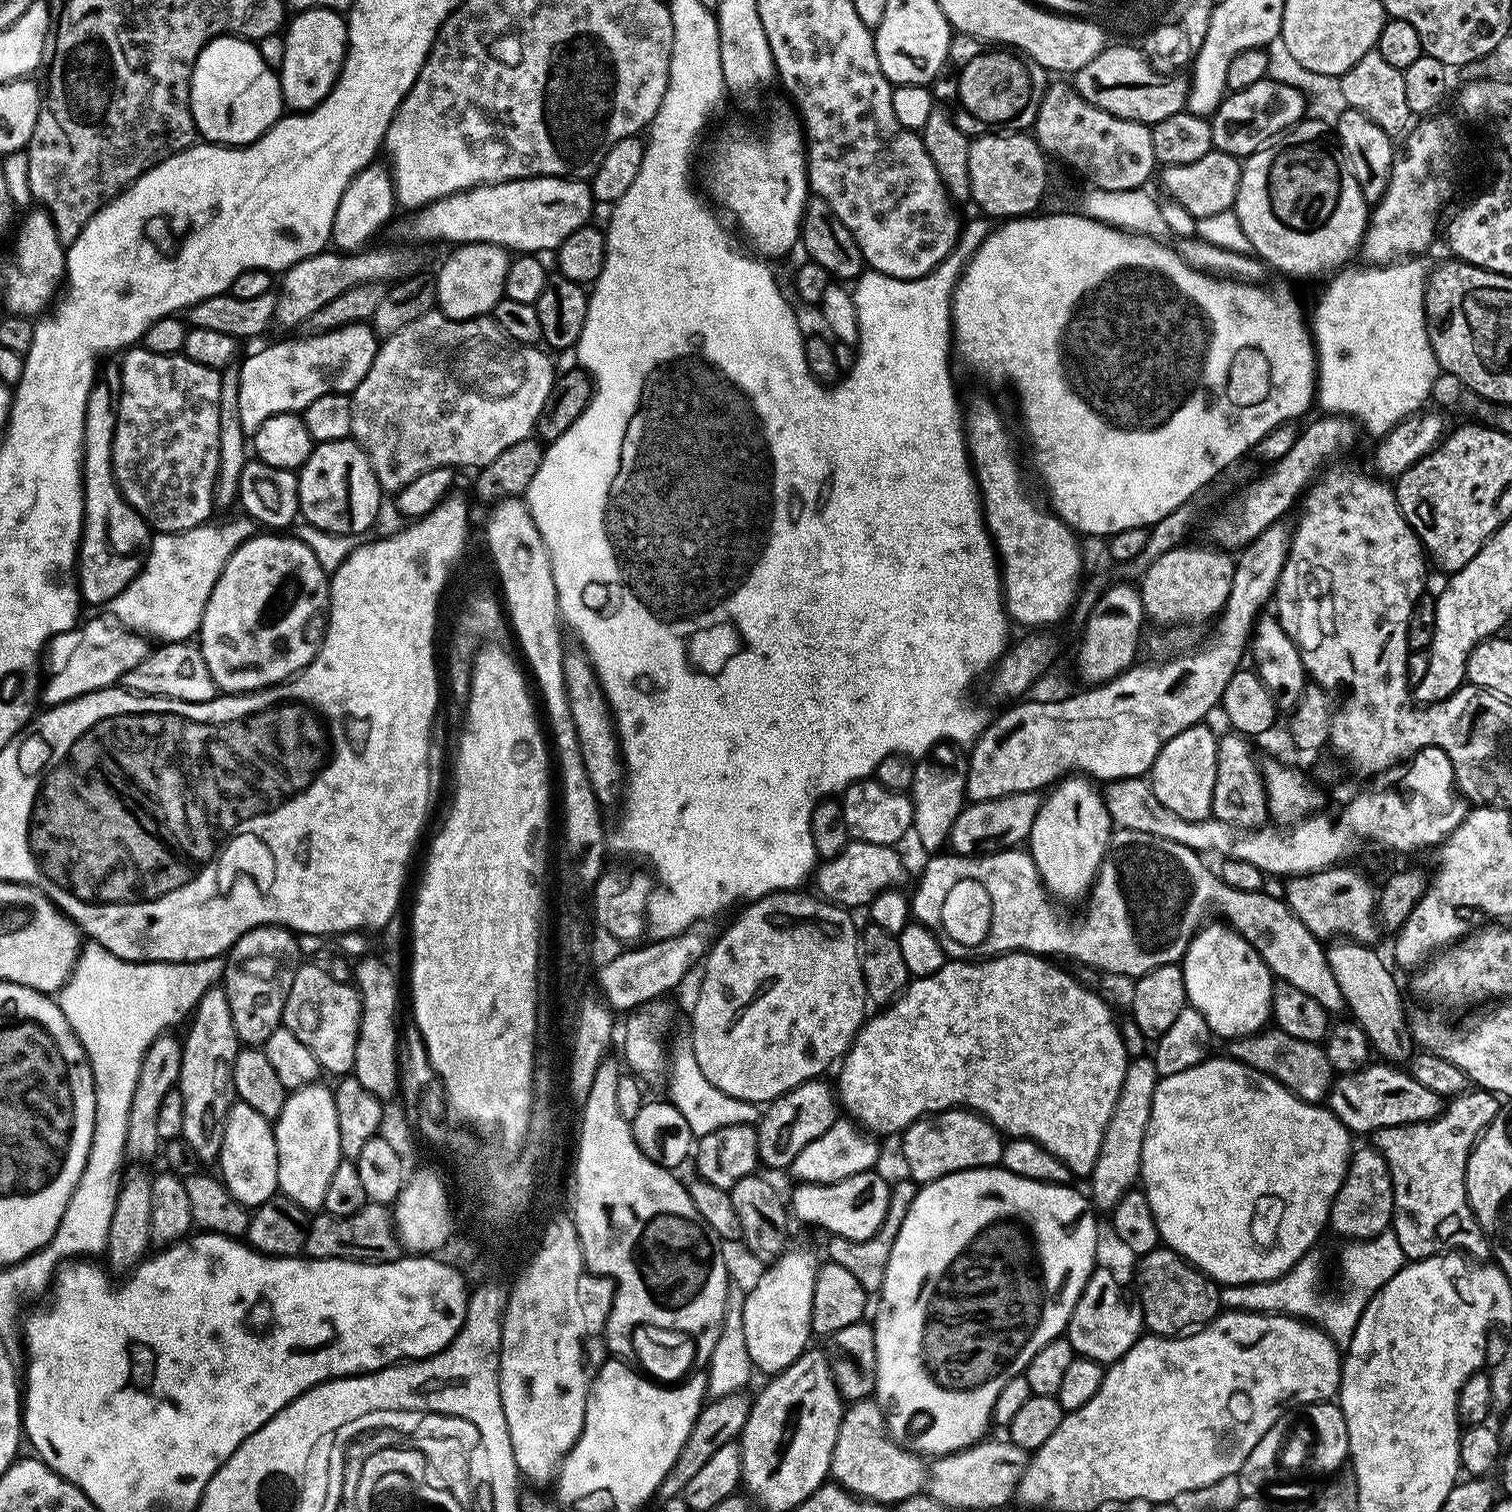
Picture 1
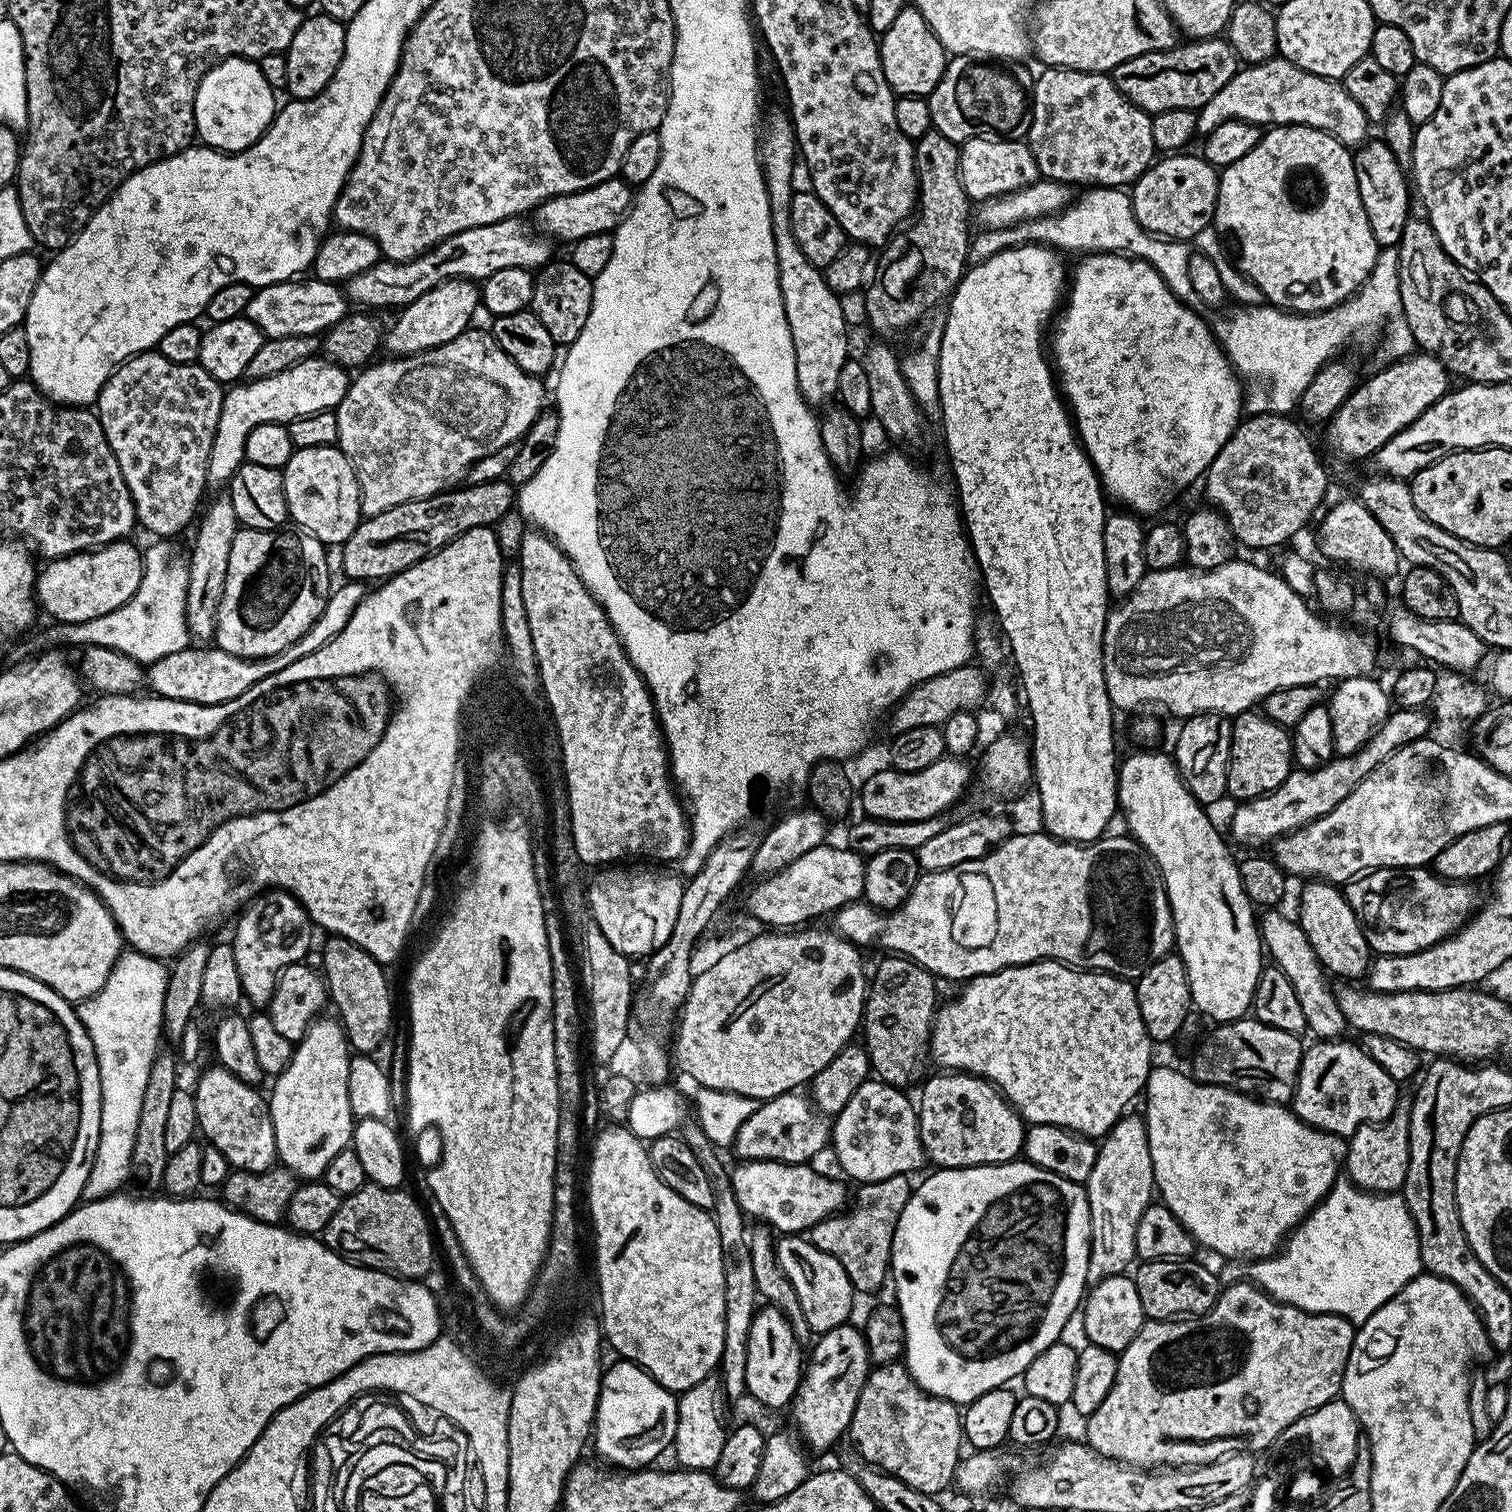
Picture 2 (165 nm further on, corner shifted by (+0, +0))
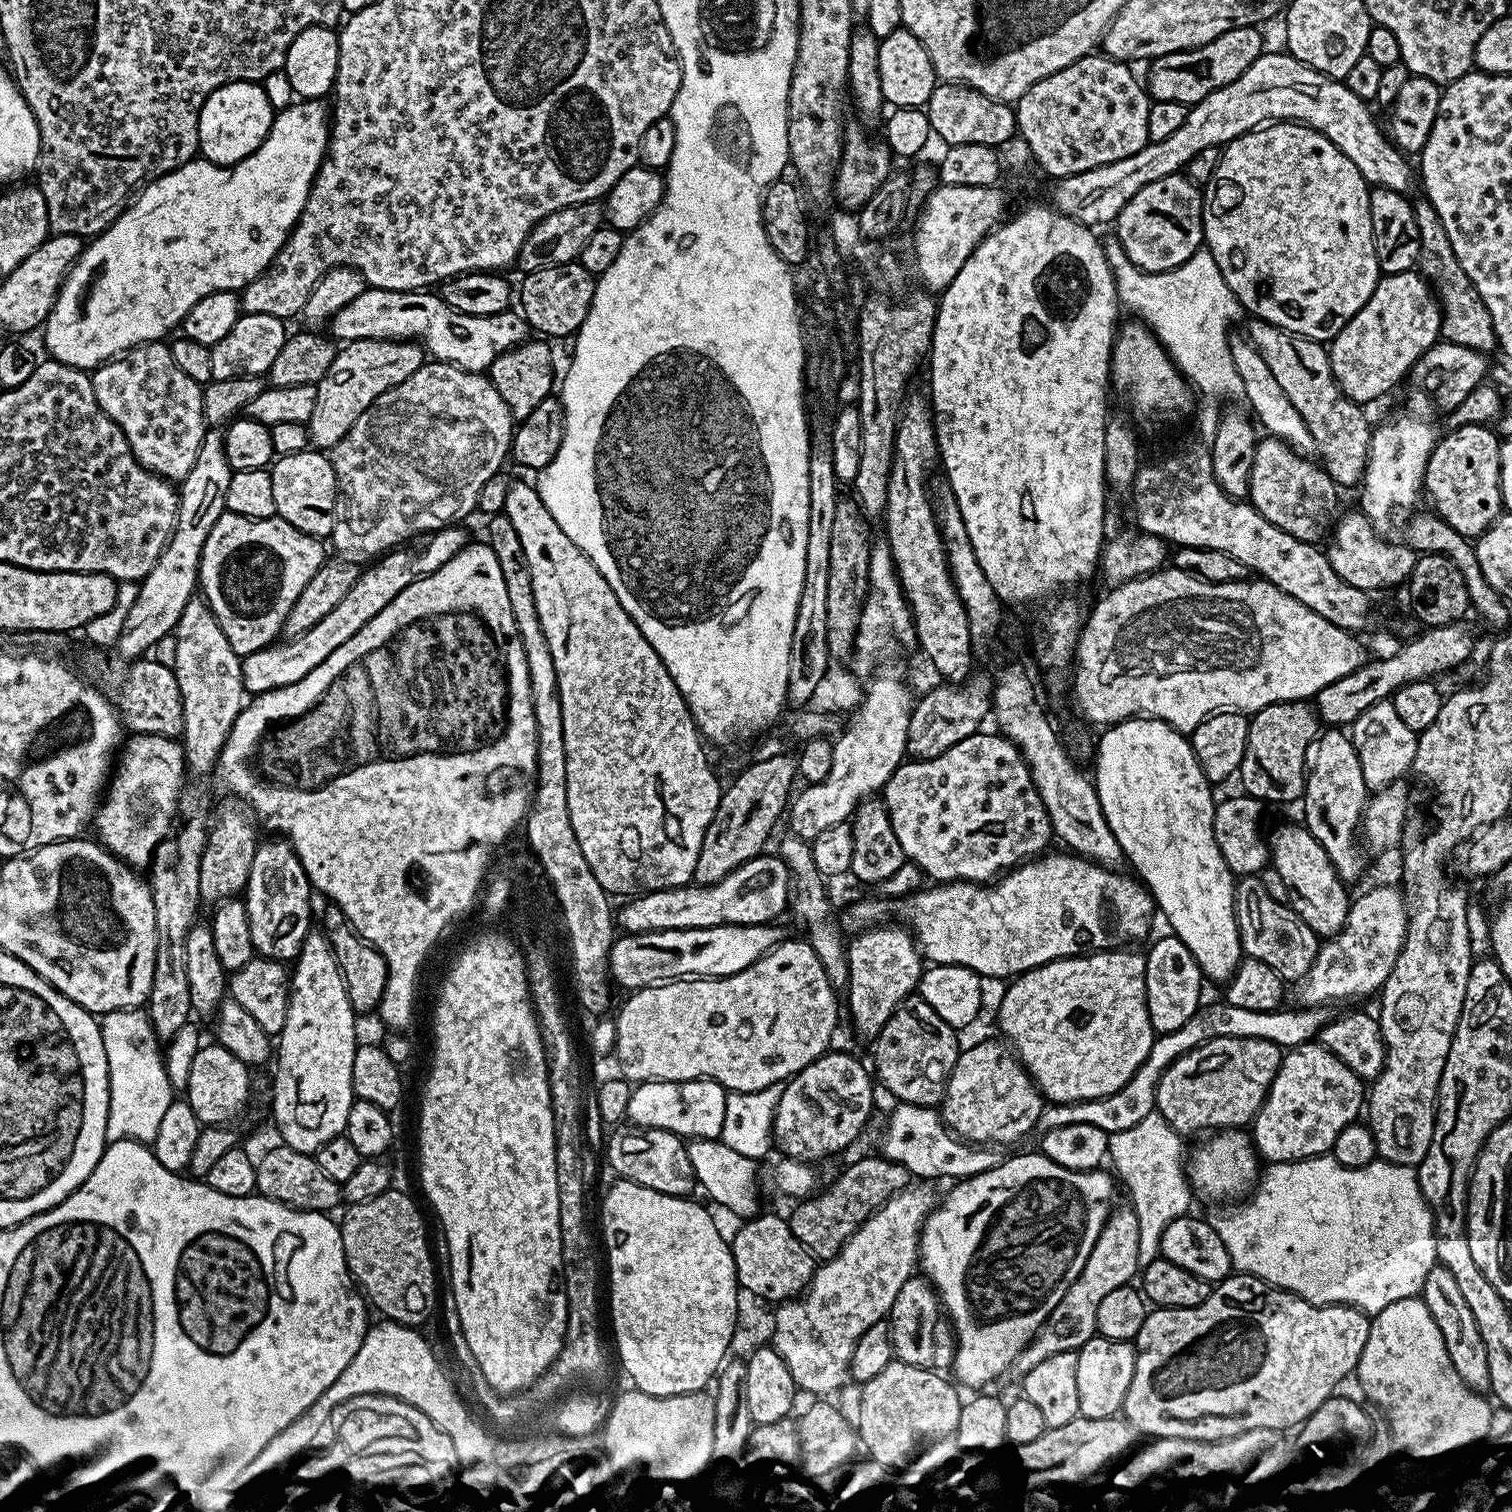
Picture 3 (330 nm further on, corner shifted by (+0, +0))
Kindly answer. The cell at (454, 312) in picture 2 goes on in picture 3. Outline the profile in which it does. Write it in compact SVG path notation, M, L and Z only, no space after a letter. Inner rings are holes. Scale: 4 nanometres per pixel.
M349 340L337 351L334 362L330 362L330 370L316 385L316 401L314 414L306 421L310 444L316 450L331 450L341 438L354 426L354 422L378 398L378 394L386 394L394 386L406 382L414 370L426 363L426 352L419 343L411 340Z

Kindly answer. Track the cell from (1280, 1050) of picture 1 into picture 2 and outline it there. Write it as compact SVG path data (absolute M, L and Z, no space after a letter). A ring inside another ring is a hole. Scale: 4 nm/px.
M1254 1018L1230 1020L1213 1028L1216 1029L1203 1037L1204 1045L1197 1050L1196 1057L1192 1060L1190 1072L1195 1079L1203 1084L1223 1084L1226 1088L1234 1088L1257 1098L1263 1098L1270 1104L1287 1105L1291 1101L1306 1047L1305 1041L1300 1036L1290 1034L1286 1030L1278 1030L1274 1026L1266 1026Z

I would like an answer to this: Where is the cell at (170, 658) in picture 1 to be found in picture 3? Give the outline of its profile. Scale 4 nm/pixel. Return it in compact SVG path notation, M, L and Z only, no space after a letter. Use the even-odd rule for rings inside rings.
M445 526L435 529L425 539L429 540L421 548L414 549L413 552L392 550L381 555L373 563L377 563L373 568L365 567L361 571L360 576L356 579L356 585L348 591L346 598L342 598L342 602L338 602L338 606L334 606L334 610L330 610L330 614L326 614L322 622L310 626L306 634L285 639L283 641L285 644L273 642L268 647L260 648L257 652L251 652L248 656L243 657L241 674L244 676L245 693L259 694L285 688L294 682L302 682L302 678L306 678L306 674L310 674L314 666L322 666L322 662L326 662L326 658L330 658L330 654L334 654L334 650L338 650L342 642L358 634L358 630L362 630L362 626L366 626L366 622L370 622L374 614L378 614L389 602L398 598L398 594L402 594L406 586L410 586L422 576L434 574L434 570L446 566L446 562L450 562L454 554L464 549L470 537L462 529L456 527Z

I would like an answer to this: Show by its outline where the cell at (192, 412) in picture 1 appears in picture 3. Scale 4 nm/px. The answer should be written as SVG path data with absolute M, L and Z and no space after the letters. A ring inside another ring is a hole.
M164 342L140 344L101 364L91 378L98 406L120 427L139 464L169 482L184 481L204 441L204 389L174 366L171 347Z

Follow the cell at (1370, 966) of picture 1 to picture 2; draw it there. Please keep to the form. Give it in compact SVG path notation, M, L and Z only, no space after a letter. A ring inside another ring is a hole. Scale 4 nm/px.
M1319 878L1305 884L1308 885L1300 892L1300 928L1306 934L1321 966L1333 977L1336 975L1340 976L1336 978L1356 982L1370 967L1370 949L1368 940L1364 937L1363 926L1358 922L1354 910L1350 910L1350 902L1337 885Z

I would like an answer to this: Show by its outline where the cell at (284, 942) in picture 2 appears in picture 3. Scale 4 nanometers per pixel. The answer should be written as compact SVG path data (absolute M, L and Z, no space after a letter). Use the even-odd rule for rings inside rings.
M283 838L268 839L272 840L266 841L265 844L264 841L257 843L254 866L250 866L250 878L242 899L250 918L250 938L255 955L265 960L292 962L300 955L300 948L303 946L304 940L314 928L311 904L314 889L298 854L292 849L292 845Z

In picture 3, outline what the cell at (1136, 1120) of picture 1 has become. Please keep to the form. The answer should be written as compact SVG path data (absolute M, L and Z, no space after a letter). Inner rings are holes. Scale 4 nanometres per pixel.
M1117 1207L1102 1226L1102 1234L1098 1234L1098 1242L1094 1242L1094 1250L1090 1250L1090 1258L1086 1258L1086 1266L1082 1266L1082 1274L1062 1294L1062 1302L1054 1306L1054 1310L1046 1318L1046 1322L1036 1331L1036 1337L1022 1350L1015 1362L1021 1373L1029 1372L1038 1362L1046 1362L1054 1354L1076 1352L1091 1336L1097 1335L1096 1319L1098 1306L1110 1290L1118 1290L1133 1283L1140 1264L1138 1262L1138 1218L1131 1207Z

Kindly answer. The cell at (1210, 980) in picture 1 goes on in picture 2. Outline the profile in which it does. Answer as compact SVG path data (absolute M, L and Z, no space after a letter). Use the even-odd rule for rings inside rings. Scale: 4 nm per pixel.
M1156 750L1136 751L1140 752L1126 757L1125 760L1123 757L1122 763L1118 768L1118 808L1121 813L1128 812L1125 814L1124 820L1128 823L1129 829L1127 828L1127 831L1132 839L1138 841L1144 847L1145 852L1152 857L1152 861L1160 869L1160 879L1164 882L1164 889L1168 895L1168 905L1172 911L1172 928L1176 932L1174 948L1188 971L1188 985L1190 986L1190 994L1192 995L1195 1011L1201 1017L1207 1018L1209 1016L1210 1019L1216 1020L1212 1022L1227 1022L1247 1017L1252 1006L1254 990L1258 986L1260 969L1265 967L1266 964L1266 952L1262 947L1257 913L1254 911L1253 904L1246 898L1246 890L1242 890L1242 878L1240 877L1237 861L1235 859L1232 861L1232 856L1228 853L1228 848L1224 845L1224 840L1220 837L1219 830L1212 825L1211 818L1204 813L1207 812L1205 805L1200 804L1189 794L1183 778L1180 777L1179 772L1176 770L1175 759L1169 753L1167 756L1164 752L1152 752Z

